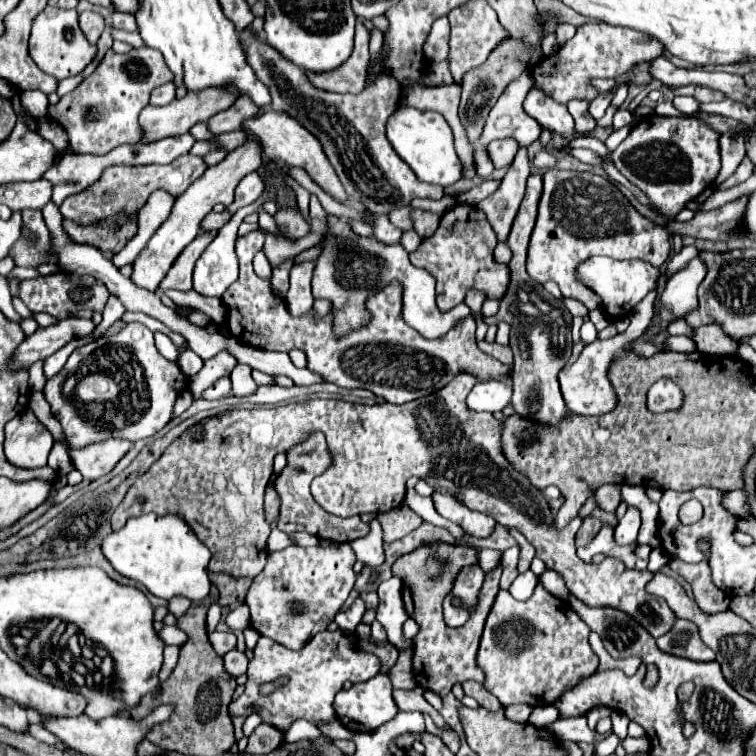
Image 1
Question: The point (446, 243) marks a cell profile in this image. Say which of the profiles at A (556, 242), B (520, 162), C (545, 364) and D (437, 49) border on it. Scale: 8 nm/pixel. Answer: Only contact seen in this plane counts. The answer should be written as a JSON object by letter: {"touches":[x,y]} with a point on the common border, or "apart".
{"A":"apart","B":{"touches":[488,222]},"C":{"touches":[509,282]},"D":"apart"}

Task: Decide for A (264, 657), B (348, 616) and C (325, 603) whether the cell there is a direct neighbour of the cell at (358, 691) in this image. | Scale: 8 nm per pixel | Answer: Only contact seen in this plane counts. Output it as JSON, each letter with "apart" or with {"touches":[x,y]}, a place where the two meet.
{"A":{"touches":[332,703]},"B":"apart","C":"apart"}

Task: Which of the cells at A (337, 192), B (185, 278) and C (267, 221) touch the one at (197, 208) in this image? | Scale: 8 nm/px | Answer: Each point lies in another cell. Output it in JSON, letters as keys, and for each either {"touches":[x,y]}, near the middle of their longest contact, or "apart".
{"A":{"touches":[258,138]},"B":{"touches":[175,259]},"C":"apart"}

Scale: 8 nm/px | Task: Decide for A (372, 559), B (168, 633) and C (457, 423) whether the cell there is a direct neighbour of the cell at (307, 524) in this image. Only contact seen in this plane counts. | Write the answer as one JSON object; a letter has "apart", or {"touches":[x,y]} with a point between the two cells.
{"A":{"touches":[364,535]},"B":"apart","C":{"touches":[321,474]}}

